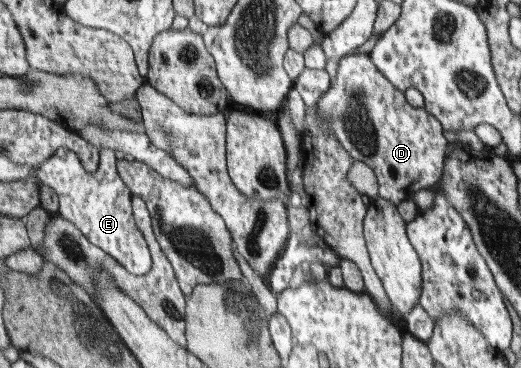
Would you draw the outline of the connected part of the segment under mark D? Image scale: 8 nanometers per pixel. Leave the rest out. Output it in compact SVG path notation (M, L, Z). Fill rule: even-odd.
M349 53L343 58L338 60L337 74L333 78L333 82L330 82L330 87L324 92L322 97L318 100L316 104L318 106L318 112L320 113L320 118L326 120L328 118L328 128L332 130L332 134L336 136L336 139L340 142L340 145L354 158L355 161L367 164L376 176L379 178L379 196L398 205L400 202L406 201L415 195L417 191L425 189L428 186L434 185L440 182L442 178L441 172L444 171L444 162L446 161L446 149L448 148L449 140L444 135L443 125L440 120L437 120L436 116L433 116L424 107L415 108L407 103L405 99L404 92L401 92L378 68L373 62L370 53L360 54L360 53Z

